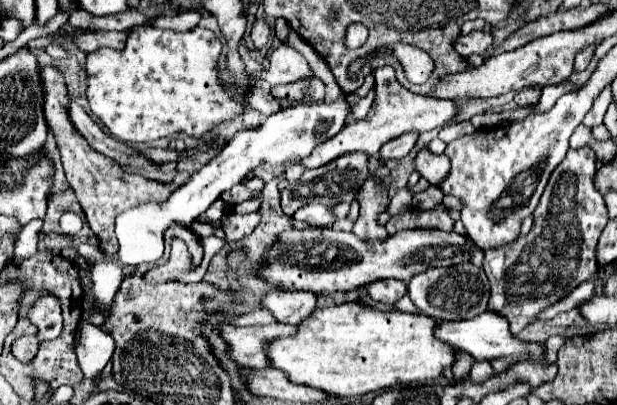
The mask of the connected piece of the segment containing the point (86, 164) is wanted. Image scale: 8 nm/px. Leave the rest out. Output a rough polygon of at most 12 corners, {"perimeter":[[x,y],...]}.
{"perimeter":[[42,67],[44,115],[66,179],[114,253],[114,219],[170,197],[176,183],[150,181],[98,155],[68,119],[62,73]]}

